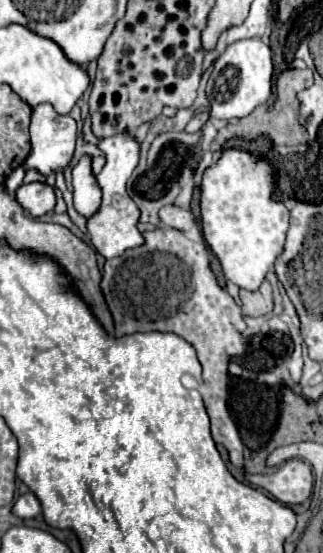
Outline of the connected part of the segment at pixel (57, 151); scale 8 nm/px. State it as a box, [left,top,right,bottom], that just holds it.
[22,103,76,177]

